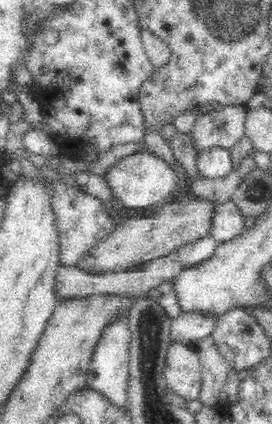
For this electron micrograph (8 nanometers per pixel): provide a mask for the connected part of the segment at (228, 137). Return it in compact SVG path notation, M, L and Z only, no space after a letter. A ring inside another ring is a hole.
M216 104L210 112L197 117L189 131L195 153L213 147L230 149L245 135L244 122L247 106Z

